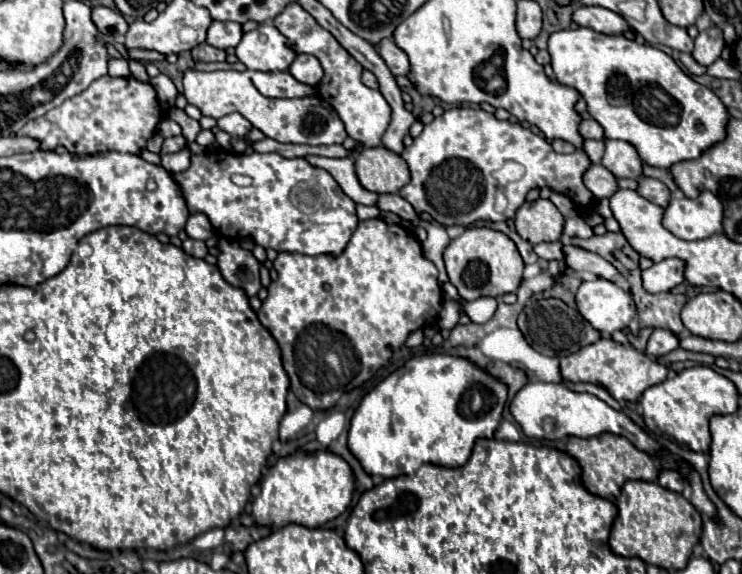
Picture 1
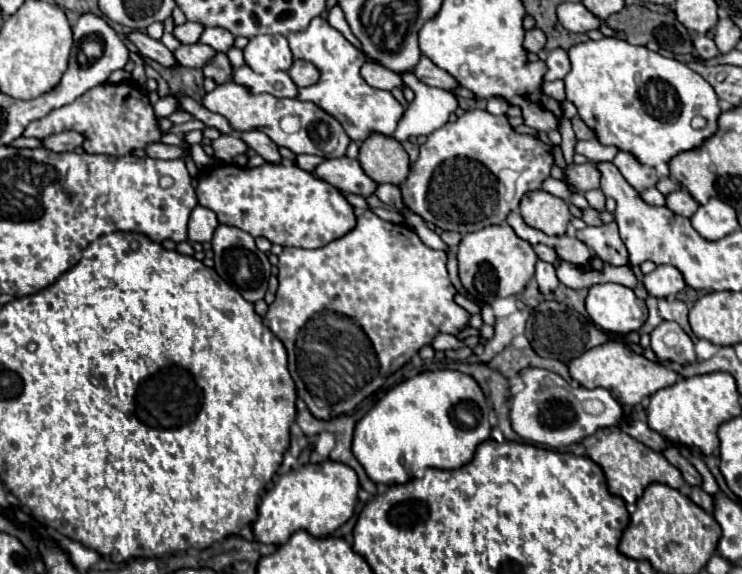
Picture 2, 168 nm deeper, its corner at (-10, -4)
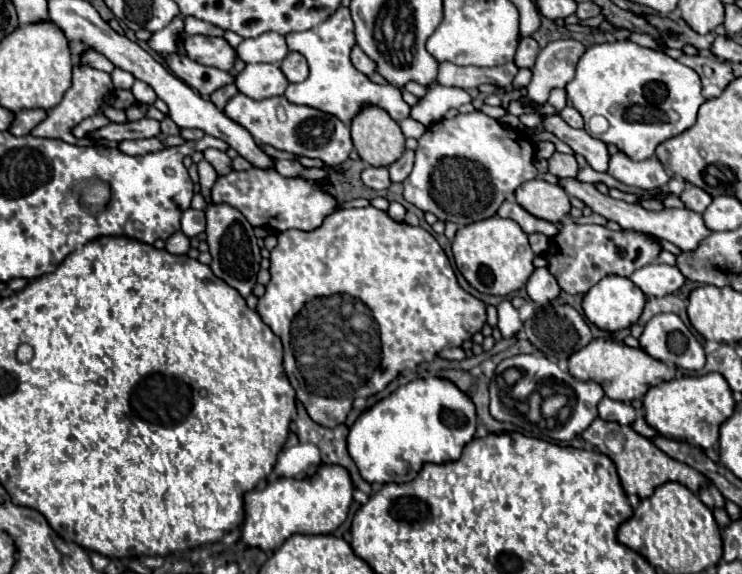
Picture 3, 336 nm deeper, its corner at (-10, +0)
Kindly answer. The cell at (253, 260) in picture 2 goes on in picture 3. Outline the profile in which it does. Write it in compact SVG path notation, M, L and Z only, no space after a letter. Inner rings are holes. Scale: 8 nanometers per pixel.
M208 204L206 206L206 220L208 220L206 236L208 236L210 254L212 254L212 264L210 264L212 272L218 278L222 278L226 284L236 288L244 298L248 298L258 282L256 276L260 272L260 260L262 260L260 246L254 236L254 228L232 206Z

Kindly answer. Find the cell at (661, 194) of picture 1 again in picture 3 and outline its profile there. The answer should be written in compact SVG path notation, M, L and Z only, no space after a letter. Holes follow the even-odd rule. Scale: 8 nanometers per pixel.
M688 186L688 188L680 194L680 200L684 202L684 206L686 206L688 210L702 212L702 210L706 210L706 206L712 202L712 196L708 196L704 190L698 190L696 186Z

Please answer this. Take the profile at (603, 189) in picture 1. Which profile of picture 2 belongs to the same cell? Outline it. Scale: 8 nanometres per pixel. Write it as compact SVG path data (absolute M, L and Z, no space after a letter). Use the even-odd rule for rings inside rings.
M592 162L586 164L566 164L564 182L574 186L578 192L588 192L600 186L600 172Z

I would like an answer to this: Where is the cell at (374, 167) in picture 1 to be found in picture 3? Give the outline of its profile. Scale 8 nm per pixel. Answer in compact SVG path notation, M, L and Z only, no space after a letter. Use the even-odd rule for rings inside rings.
M376 106L362 110L350 128L356 152L370 166L388 168L406 150L406 138L400 126Z

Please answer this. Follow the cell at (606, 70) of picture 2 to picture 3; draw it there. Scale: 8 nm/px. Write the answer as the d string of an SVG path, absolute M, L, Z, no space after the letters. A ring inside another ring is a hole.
M630 40L586 48L576 64L574 78L566 84L566 94L586 122L594 114L608 118L610 130L600 134L598 140L618 146L620 152L638 162L652 158L658 144L692 128L700 106L706 102L700 76L692 68Z

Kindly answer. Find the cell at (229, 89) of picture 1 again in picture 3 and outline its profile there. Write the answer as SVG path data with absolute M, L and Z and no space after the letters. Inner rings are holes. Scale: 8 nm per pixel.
M238 92L236 96L232 96L226 102L224 114L228 118L232 118L234 122L238 122L240 126L244 126L252 134L254 140L270 144L276 150L286 150L290 154L320 158L326 166L342 164L348 158L350 150L354 148L352 146L352 136L350 136L350 126L346 126L344 122L340 122L332 114L320 112L320 110L310 108L310 106L292 104L284 96L252 100L252 98ZM276 104L284 106L284 118L282 120L276 114Z

